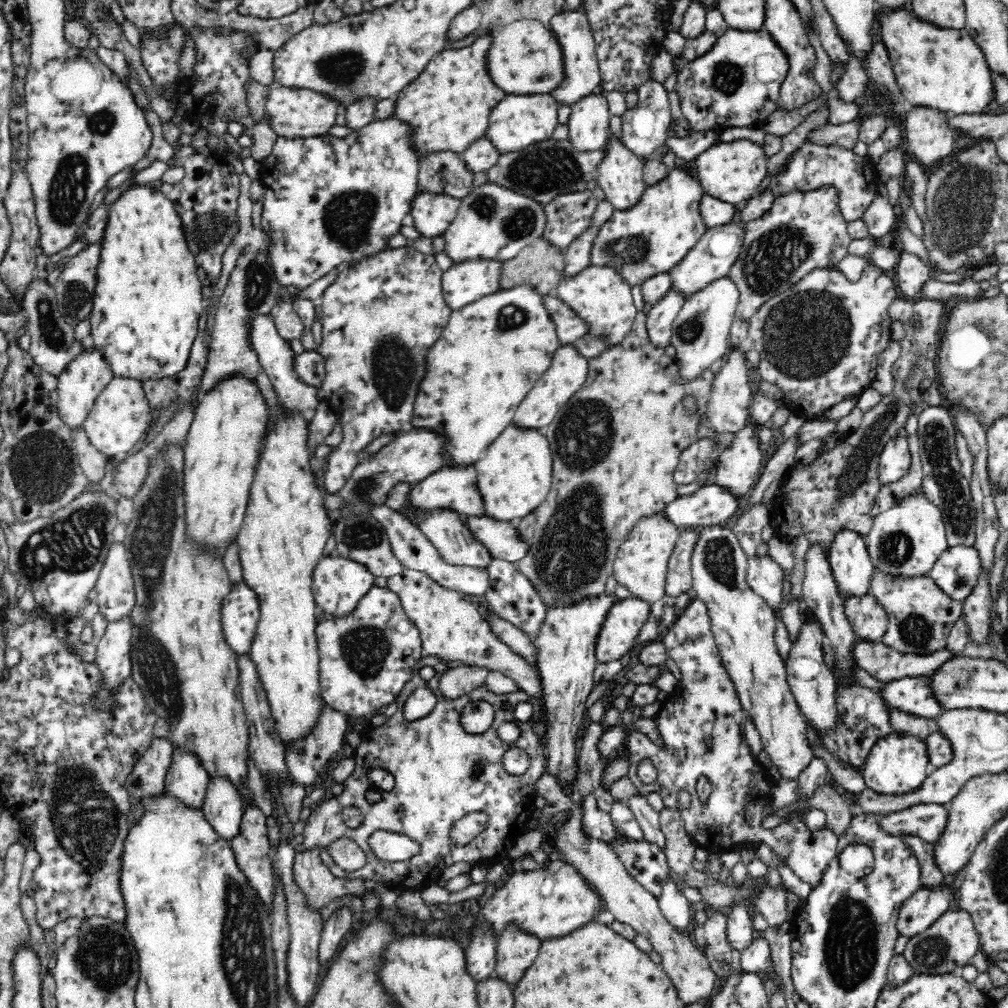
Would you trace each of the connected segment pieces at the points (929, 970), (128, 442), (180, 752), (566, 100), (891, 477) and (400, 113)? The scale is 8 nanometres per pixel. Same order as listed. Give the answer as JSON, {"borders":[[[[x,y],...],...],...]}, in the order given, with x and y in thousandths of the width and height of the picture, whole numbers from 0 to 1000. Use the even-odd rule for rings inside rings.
{"borders":[[[[953,901],[938,904],[925,919],[905,929],[896,945],[909,961],[909,966],[937,966],[950,964],[953,958],[960,957],[970,942],[973,942],[971,924],[964,908]]],[[[113,374],[95,394],[83,416],[82,424],[91,441],[107,454],[126,449],[141,437],[151,425],[149,398],[142,379],[136,375]]],[[[175,737],[172,739],[170,757],[165,765],[164,784],[180,792],[185,799],[199,801],[208,769],[192,745]]],[[[560,6],[557,11],[553,11],[546,17],[545,23],[547,29],[553,34],[554,41],[557,42],[558,50],[561,51],[562,66],[562,77],[558,81],[558,85],[546,92],[554,98],[556,105],[566,105],[574,97],[579,97],[588,92],[589,87],[596,81],[587,25],[585,25],[583,15],[581,15],[577,6],[569,10]]],[[[896,432],[883,437],[873,452],[872,474],[876,480],[887,480],[897,474],[903,466],[905,452],[901,438]]],[[[474,34],[466,46],[435,51],[421,69],[393,94],[391,116],[411,126],[411,146],[419,155],[429,150],[457,152],[473,137],[482,134],[487,109],[500,97],[485,68],[490,34]]]]}

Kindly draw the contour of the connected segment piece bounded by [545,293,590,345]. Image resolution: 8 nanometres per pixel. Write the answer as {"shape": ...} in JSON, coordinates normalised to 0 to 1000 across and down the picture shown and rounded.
{"shape":[[[551,291],[544,292],[541,296],[557,341],[569,340],[585,329],[585,320],[578,317],[562,300],[555,298]]]}

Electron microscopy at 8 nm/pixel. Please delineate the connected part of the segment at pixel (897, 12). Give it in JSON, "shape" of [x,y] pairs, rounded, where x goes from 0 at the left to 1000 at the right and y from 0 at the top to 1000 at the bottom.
{"shape":[[[869,5],[874,42],[884,60],[889,80],[903,105],[923,105],[943,114],[974,113],[985,99],[984,71],[976,53],[958,27],[932,27],[895,7]]]}

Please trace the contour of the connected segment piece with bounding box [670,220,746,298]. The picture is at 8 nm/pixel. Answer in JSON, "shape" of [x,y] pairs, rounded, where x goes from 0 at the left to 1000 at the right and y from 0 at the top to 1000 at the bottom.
{"shape":[[[728,219],[719,223],[703,226],[703,228],[690,240],[690,244],[671,264],[665,268],[667,271],[667,285],[675,287],[681,296],[689,288],[700,284],[705,278],[716,273],[722,273],[728,264],[732,253],[740,239],[740,220]]]}

